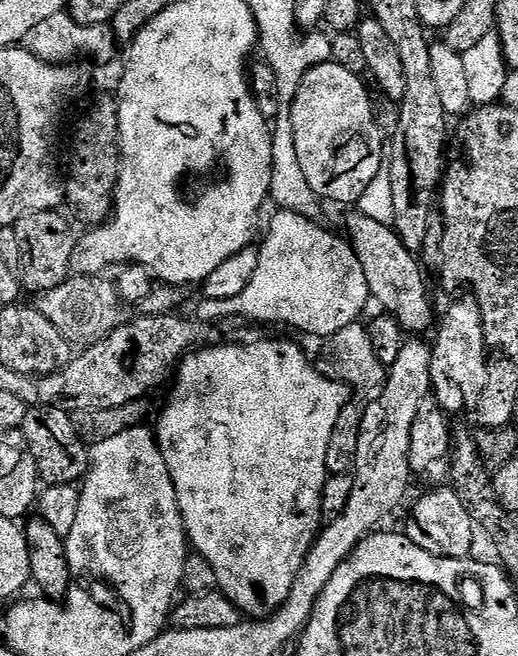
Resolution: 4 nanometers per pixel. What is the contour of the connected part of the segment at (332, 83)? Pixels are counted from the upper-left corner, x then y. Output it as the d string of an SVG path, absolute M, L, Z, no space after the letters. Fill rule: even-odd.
M337 62L317 64L304 72L297 96L292 102L292 125L294 126L294 150L298 150L298 163L302 165L302 174L310 182L310 190L321 201L333 200L336 204L356 204L368 192L368 187L376 180L380 172L380 163L386 160L384 136L376 125L376 116L372 113L372 100L368 97L368 88L348 68Z

